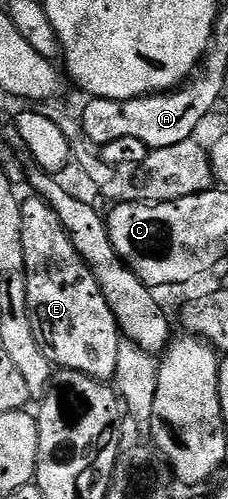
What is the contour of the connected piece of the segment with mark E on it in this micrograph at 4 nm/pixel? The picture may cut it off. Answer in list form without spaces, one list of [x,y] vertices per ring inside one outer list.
[[[30,196],[22,202],[22,243],[24,244],[24,268],[28,284],[28,316],[32,320],[32,336],[40,344],[40,352],[48,356],[51,367],[75,370],[92,376],[97,382],[113,383],[116,376],[116,356],[120,352],[123,335],[118,329],[118,321],[96,284],[96,276],[84,264],[76,252],[60,216],[48,203],[37,196]]]

